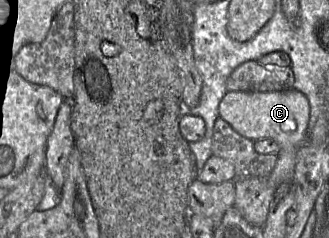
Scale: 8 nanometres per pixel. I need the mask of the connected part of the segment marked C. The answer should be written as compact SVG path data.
M294 88L271 92L227 92L219 104L219 116L243 137L253 141L264 138L275 140L280 151L277 154L277 164L268 180L275 189L282 184L294 184L296 153L308 141L306 134L310 105L302 92Z

